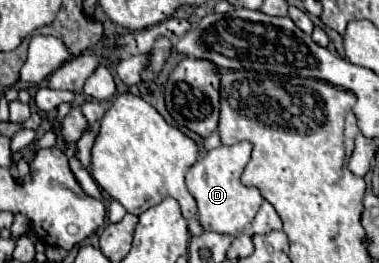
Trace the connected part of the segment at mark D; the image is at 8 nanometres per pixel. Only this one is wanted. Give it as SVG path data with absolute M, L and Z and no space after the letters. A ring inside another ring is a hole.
M237 142L233 146L221 144L219 148L209 150L203 158L199 158L187 172L185 182L193 198L197 200L197 218L205 226L205 230L215 230L223 234L239 234L243 232L255 218L263 196L257 188L241 184L241 174L245 164L251 158L251 142Z

